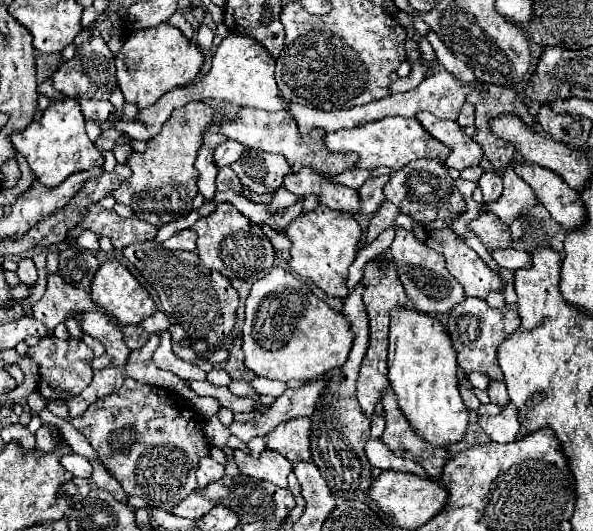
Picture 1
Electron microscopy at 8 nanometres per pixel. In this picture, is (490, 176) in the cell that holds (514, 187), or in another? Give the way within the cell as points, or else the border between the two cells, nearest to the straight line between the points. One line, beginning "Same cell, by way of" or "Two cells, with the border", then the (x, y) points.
Two cells, with the border (485, 205), (490, 202), (495, 202), (502, 195), (502, 190), (504, 189), (502, 177)

